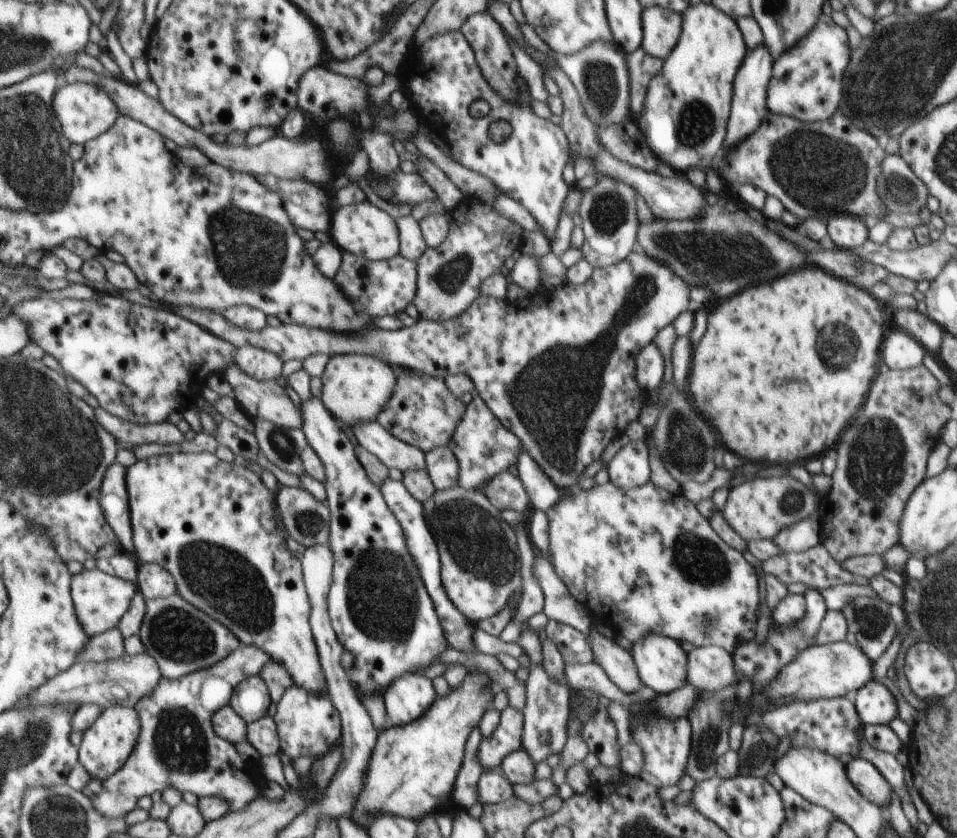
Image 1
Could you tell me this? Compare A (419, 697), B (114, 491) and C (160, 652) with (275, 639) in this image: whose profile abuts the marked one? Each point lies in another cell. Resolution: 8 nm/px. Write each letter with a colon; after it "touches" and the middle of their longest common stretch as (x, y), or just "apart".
A: apart
B: touches (130, 513)
C: touches (211, 617)

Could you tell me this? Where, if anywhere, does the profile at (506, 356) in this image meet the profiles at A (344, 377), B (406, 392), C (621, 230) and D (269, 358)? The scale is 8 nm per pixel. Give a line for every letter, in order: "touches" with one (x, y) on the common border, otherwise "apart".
A: touches (365, 354)
B: touches (425, 374)
C: touches (616, 262)
D: touches (263, 349)

